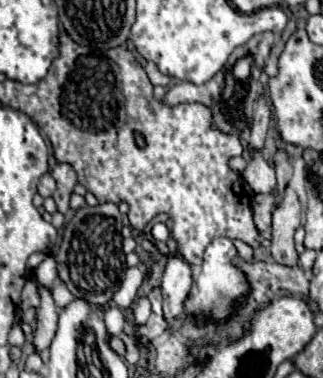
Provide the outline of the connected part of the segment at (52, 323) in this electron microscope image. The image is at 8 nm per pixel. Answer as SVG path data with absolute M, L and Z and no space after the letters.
M36 276L32 278L34 284L38 286L38 292L40 292L40 300L42 300L42 306L36 310L36 330L34 330L34 346L36 346L36 352L42 352L44 348L50 346L56 330L58 330L58 306L52 298L52 290L46 288L46 286L40 286Z

